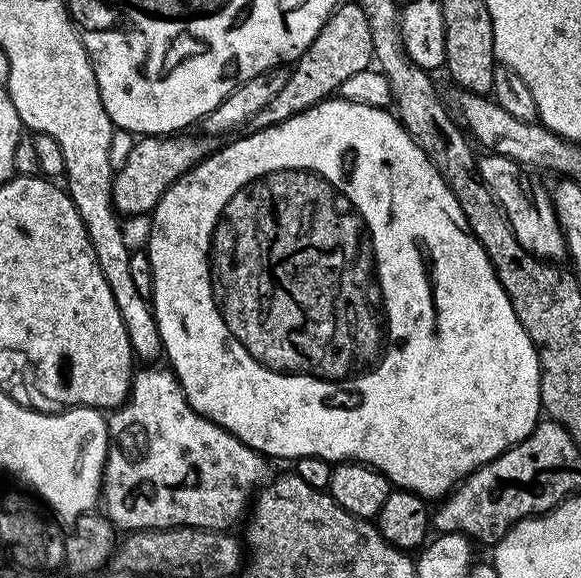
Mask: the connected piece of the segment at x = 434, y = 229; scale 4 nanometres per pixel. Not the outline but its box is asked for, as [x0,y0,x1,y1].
[148,99,542,499]

